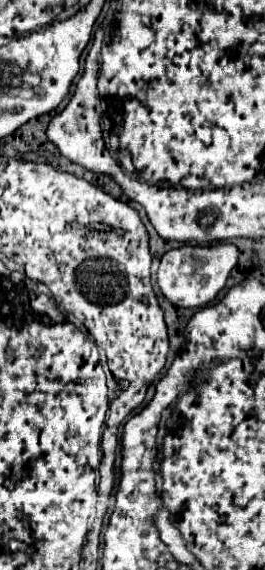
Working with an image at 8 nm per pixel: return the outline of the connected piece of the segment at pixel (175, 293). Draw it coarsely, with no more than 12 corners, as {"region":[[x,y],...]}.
{"region":[[231,243],[163,255],[157,283],[175,307],[205,307],[225,287]]}

